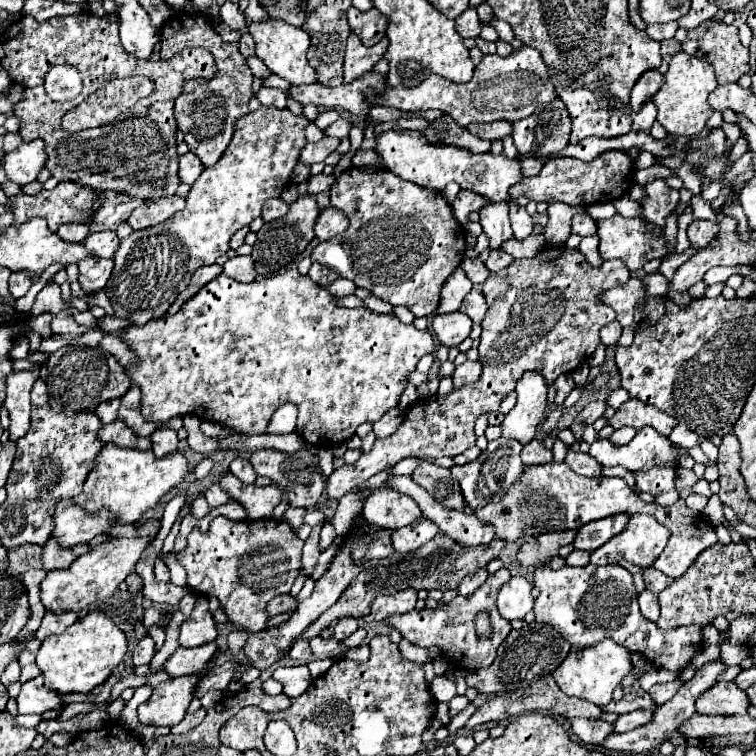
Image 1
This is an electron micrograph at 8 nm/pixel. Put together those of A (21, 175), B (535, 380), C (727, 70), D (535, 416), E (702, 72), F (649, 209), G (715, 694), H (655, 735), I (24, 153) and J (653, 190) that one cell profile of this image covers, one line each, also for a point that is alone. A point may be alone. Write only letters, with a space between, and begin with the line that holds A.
A I
B D
C
E
F J
G
H

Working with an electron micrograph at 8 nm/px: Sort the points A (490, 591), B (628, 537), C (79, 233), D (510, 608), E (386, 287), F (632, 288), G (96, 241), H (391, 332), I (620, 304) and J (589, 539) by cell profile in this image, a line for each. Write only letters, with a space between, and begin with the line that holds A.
A
B
C
D
E
F I
G
H
J

